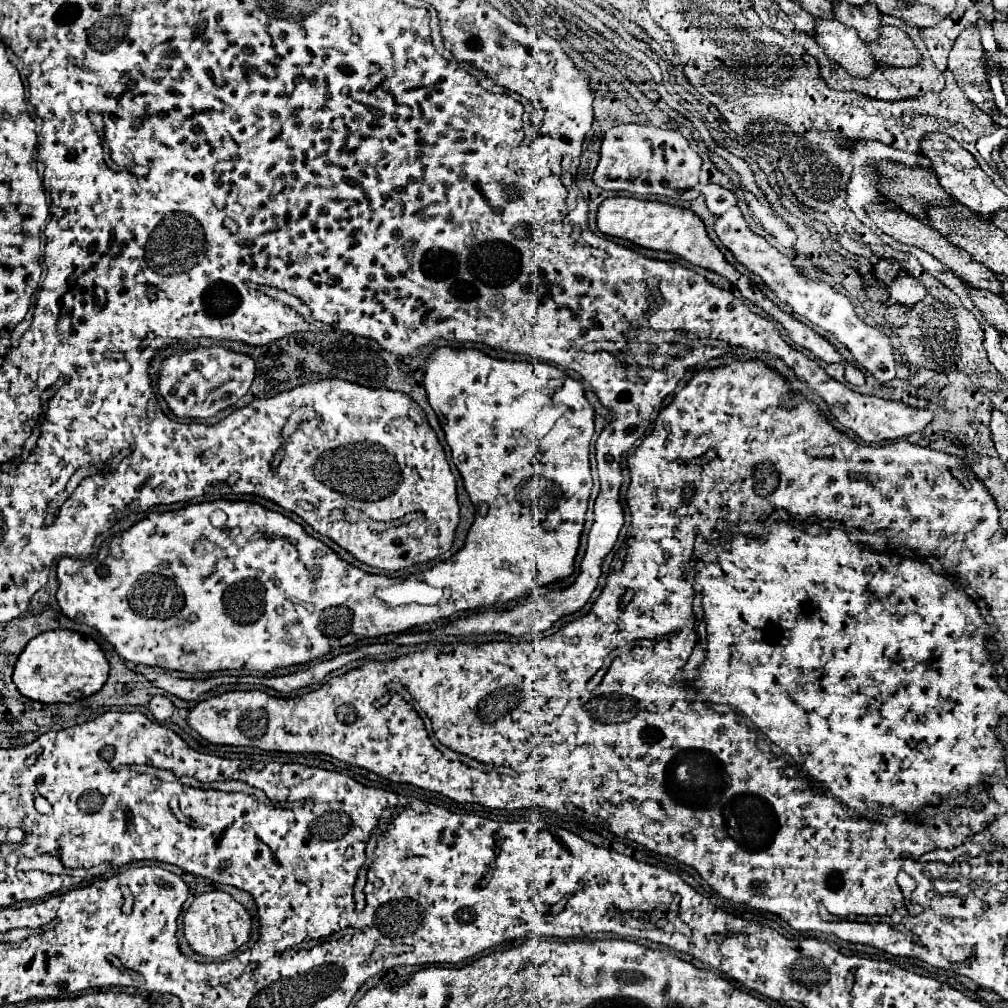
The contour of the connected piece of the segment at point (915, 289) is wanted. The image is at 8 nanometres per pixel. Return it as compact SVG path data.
M898 274L898 278L888 286L890 300L902 304L902 306L914 306L926 296L924 286L916 282L916 278L910 278L908 274Z

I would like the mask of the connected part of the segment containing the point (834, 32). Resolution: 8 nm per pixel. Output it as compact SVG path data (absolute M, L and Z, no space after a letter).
M816 18L814 40L830 60L856 78L866 78L870 70L876 68L876 60L872 58L868 46L856 38L856 30L844 26L842 22Z

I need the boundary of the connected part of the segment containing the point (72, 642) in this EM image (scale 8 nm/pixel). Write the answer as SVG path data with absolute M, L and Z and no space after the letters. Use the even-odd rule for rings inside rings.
M48 630L28 642L18 656L12 678L20 694L30 700L42 704L72 702L72 692L86 698L104 686L108 678L108 660L92 638L72 630Z

